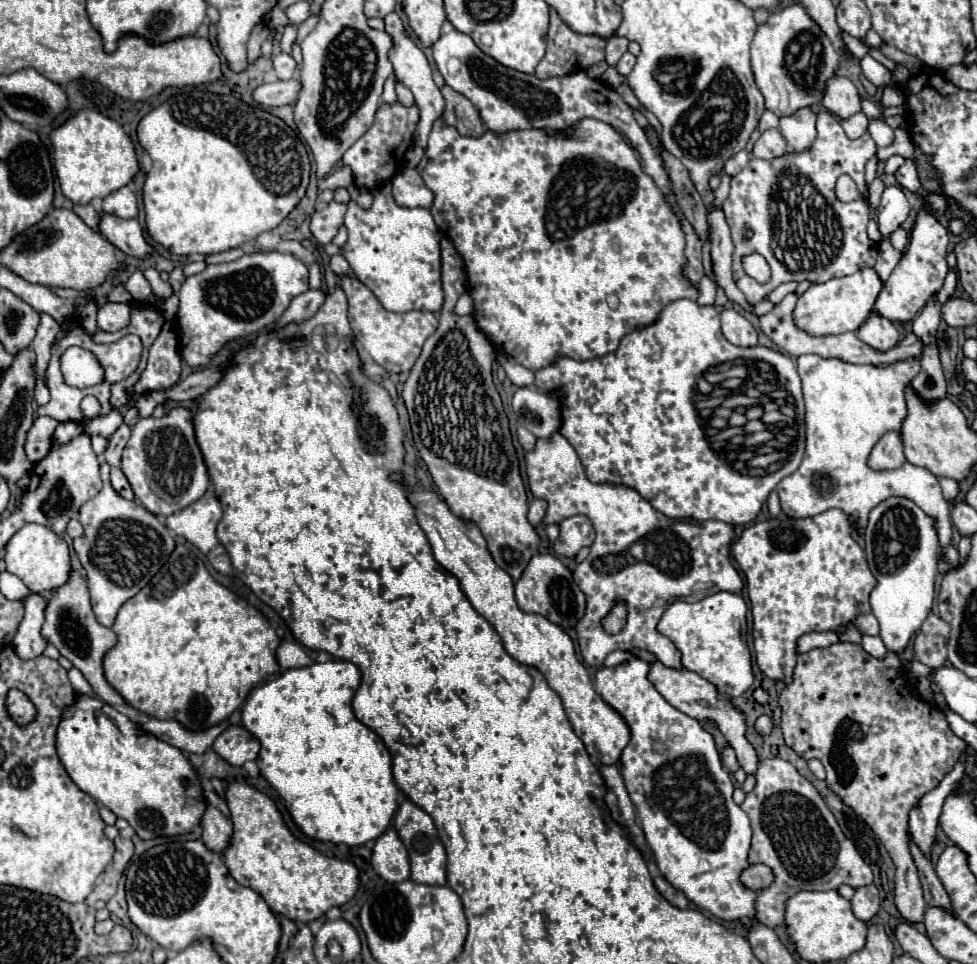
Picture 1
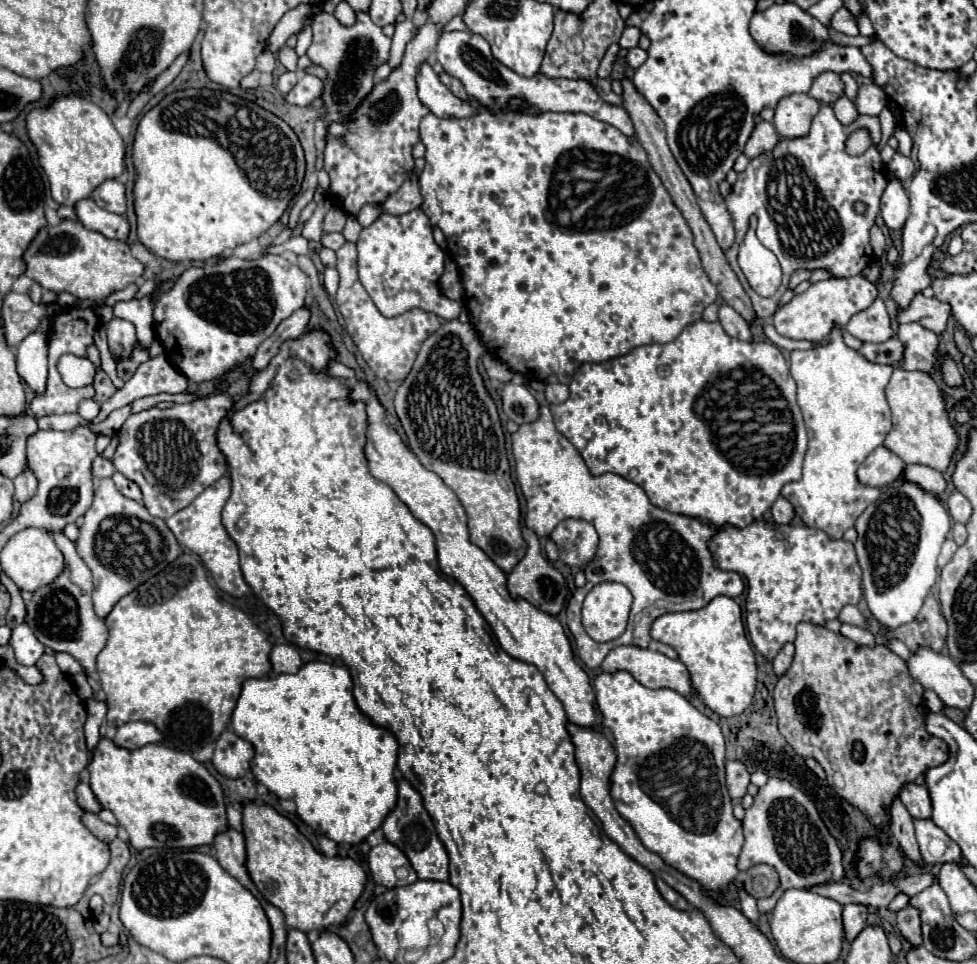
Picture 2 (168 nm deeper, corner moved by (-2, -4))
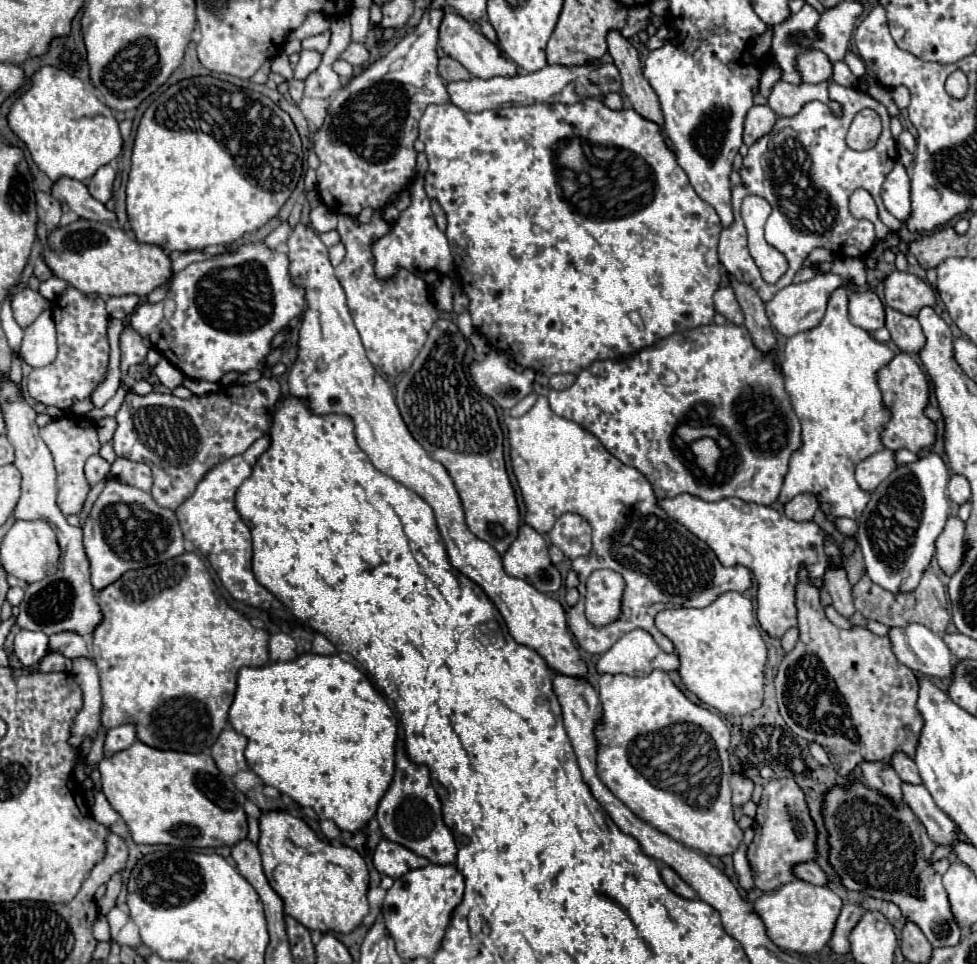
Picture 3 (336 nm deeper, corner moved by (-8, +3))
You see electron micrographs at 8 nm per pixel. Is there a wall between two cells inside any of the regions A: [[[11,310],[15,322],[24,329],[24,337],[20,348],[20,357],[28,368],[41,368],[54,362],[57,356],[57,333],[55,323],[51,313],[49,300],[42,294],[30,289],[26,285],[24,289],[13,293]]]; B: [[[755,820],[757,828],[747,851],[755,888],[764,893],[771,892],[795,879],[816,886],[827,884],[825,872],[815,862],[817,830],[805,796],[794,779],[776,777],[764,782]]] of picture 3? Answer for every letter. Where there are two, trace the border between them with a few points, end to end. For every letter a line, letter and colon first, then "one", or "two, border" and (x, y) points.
A: two, border (49, 308), (44, 309), (23, 328)
B: two, border (814, 860), (806, 859), (796, 863), (791, 868), (795, 878)

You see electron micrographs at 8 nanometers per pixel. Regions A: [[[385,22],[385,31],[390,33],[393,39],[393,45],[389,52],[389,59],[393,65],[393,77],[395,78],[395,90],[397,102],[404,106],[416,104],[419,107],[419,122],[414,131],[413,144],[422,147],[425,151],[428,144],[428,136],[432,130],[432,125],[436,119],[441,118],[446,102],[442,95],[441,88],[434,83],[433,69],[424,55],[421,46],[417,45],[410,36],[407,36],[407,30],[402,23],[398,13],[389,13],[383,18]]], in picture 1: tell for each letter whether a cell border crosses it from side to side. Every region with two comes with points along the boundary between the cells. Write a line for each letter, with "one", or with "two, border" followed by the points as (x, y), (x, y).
A: two, border (395, 80), (399, 80), (409, 89), (415, 103)

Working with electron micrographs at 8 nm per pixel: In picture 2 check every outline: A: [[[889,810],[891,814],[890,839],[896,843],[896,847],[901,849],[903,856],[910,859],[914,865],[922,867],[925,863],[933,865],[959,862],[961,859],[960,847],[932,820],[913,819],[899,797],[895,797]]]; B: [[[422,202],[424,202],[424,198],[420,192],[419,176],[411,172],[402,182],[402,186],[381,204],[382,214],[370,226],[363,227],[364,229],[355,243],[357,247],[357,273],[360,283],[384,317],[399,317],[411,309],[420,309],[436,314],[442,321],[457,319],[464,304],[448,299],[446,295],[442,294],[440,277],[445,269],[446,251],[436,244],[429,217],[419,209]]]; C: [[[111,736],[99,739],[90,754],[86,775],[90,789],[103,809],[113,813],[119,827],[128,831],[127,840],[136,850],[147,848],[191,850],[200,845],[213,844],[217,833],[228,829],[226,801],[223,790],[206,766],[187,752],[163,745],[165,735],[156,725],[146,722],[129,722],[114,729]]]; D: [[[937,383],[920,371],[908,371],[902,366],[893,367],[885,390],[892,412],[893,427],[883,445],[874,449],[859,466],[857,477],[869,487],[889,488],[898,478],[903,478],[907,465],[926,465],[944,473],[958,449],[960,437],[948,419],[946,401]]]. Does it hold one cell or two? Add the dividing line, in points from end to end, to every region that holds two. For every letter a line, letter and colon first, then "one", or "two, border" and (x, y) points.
A: two, border (913, 819), (916, 843), (925, 862)
B: two, border (418, 208), (402, 214), (383, 212)
C: two, border (111, 736), (118, 745), (131, 749), (138, 748), (144, 744), (161, 743)
D: two, border (883, 445), (887, 446), (906, 465)

